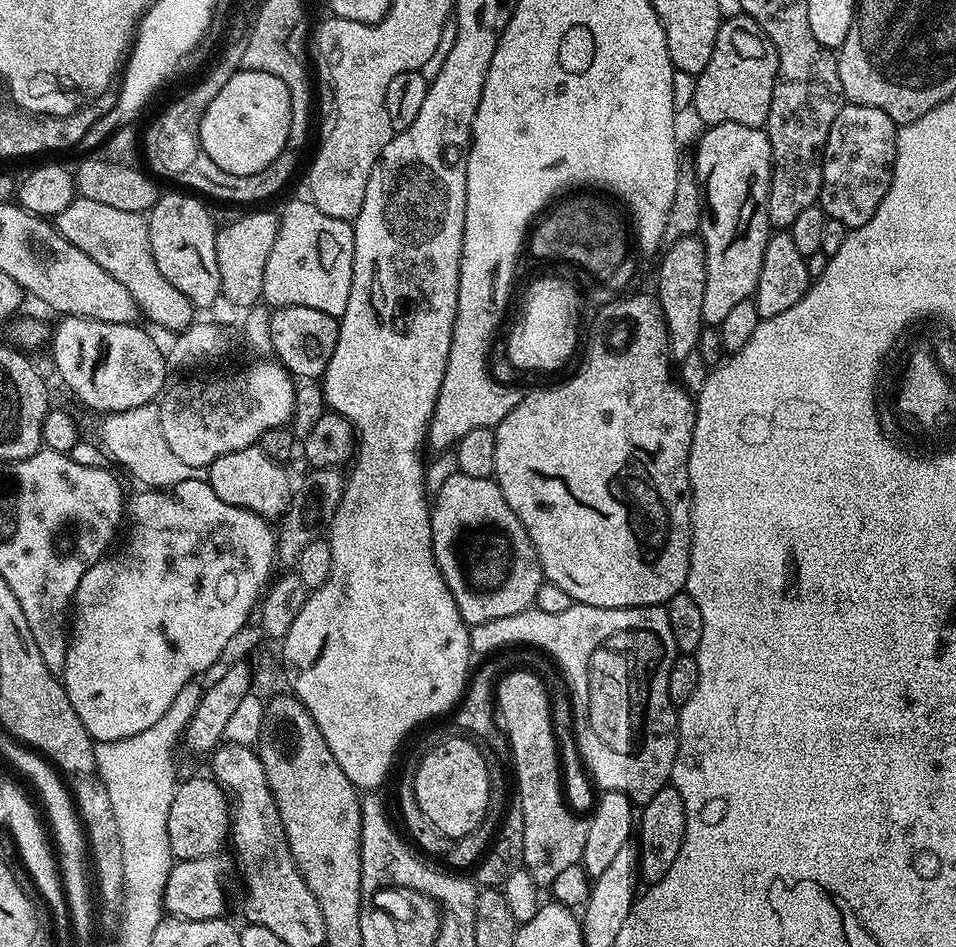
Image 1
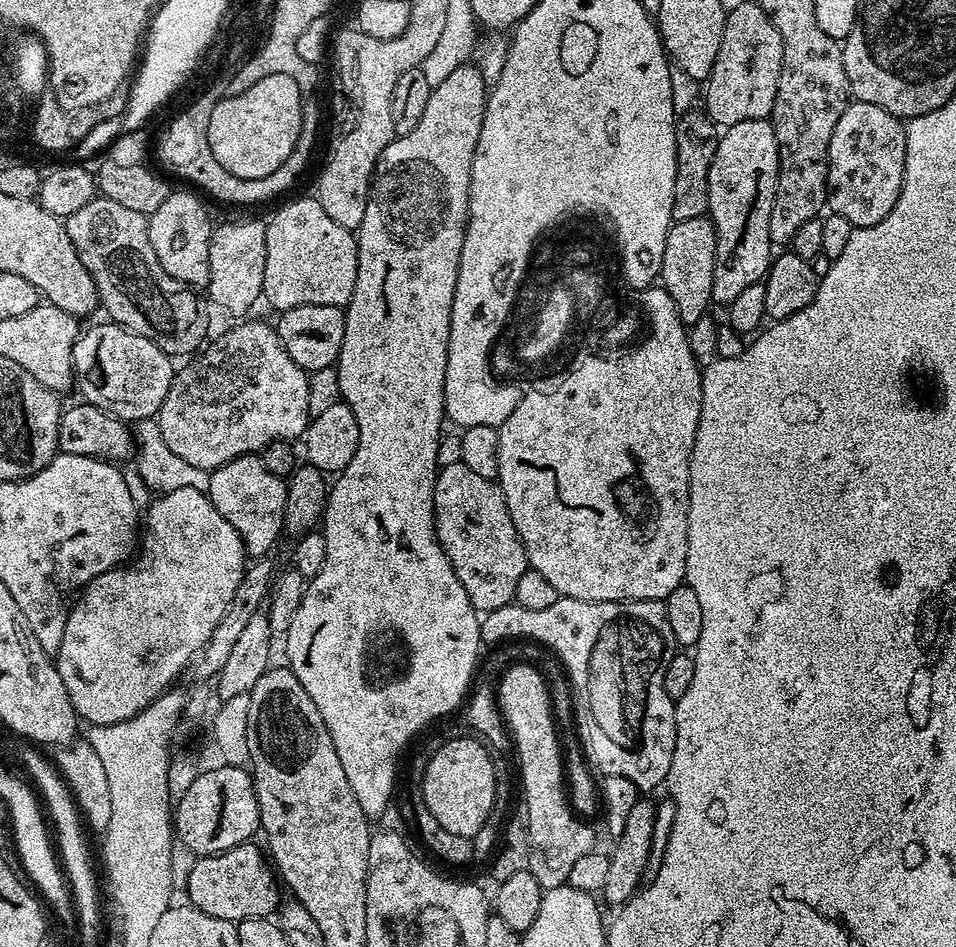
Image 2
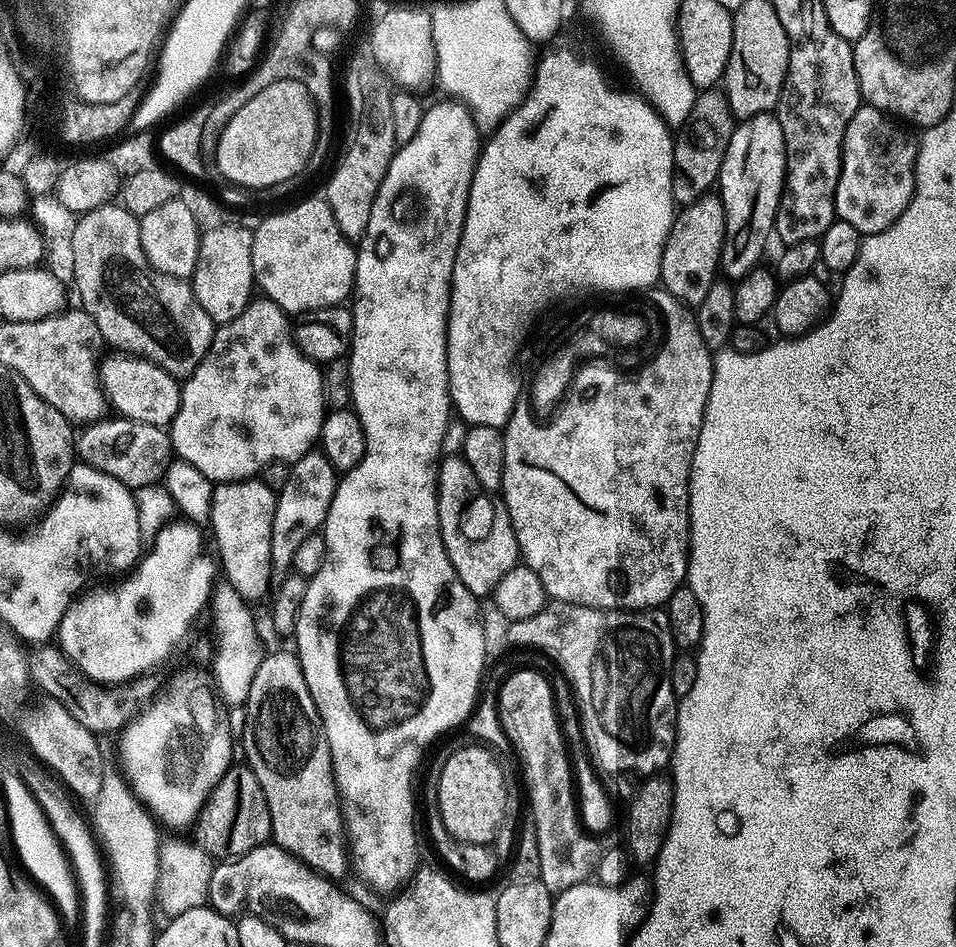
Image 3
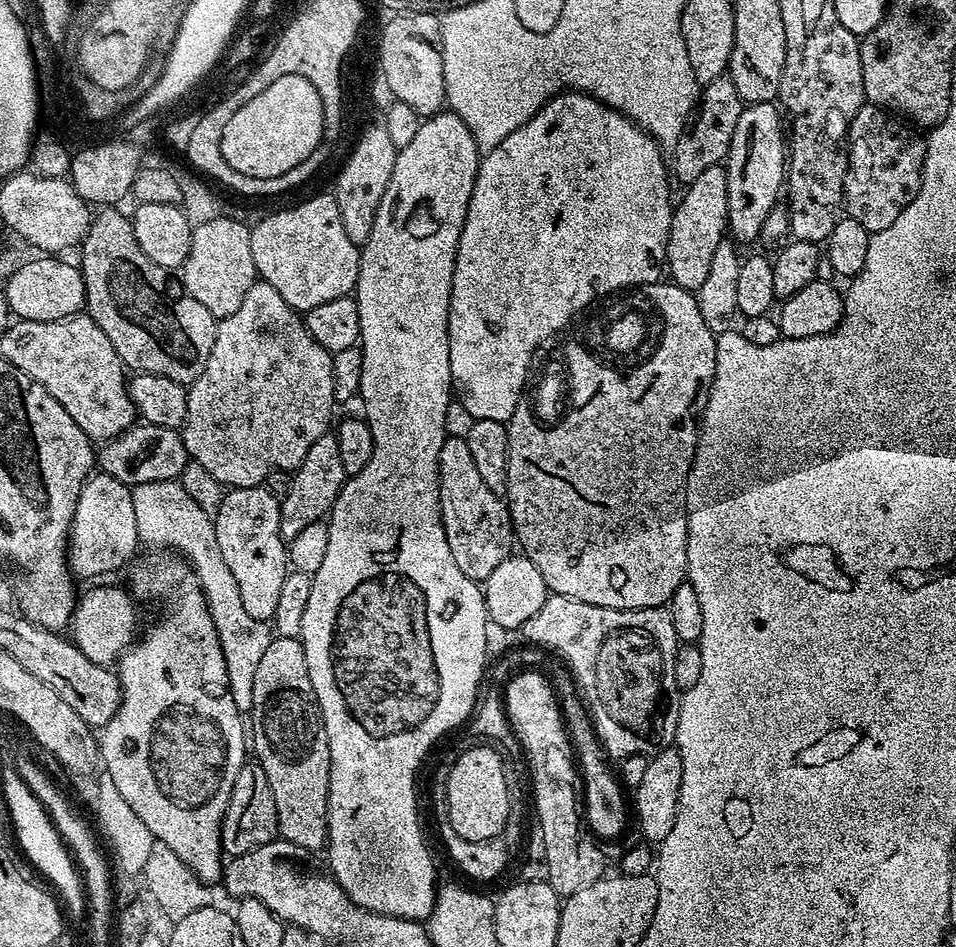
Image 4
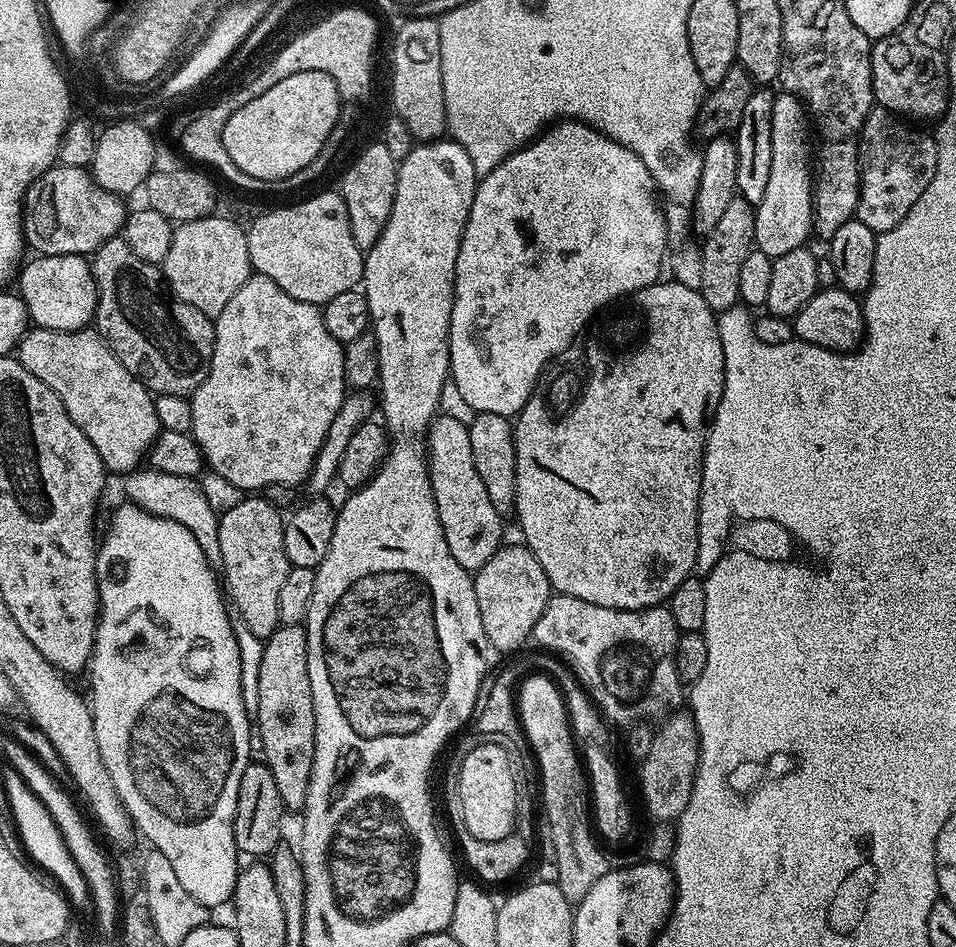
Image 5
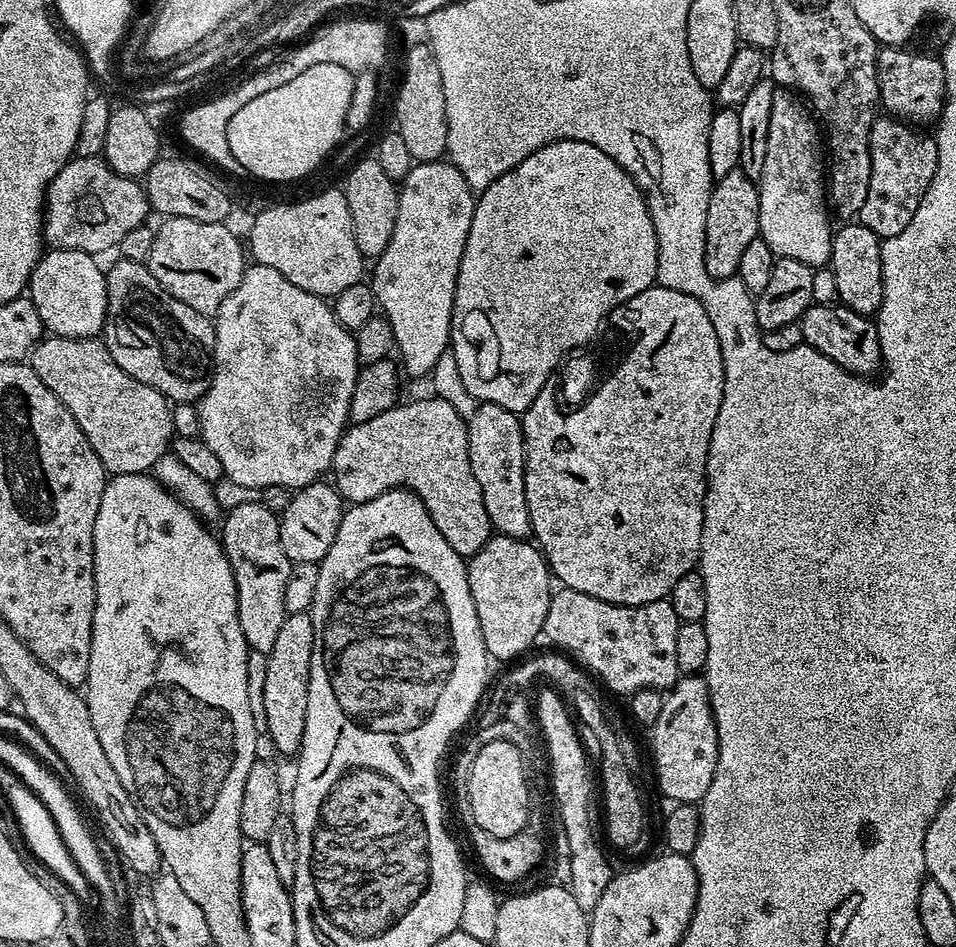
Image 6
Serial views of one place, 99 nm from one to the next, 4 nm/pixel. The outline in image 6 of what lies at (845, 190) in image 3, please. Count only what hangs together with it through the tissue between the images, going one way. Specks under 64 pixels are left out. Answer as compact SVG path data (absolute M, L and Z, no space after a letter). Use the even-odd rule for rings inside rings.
M884 114L873 120L868 135L870 146L870 190L866 190L866 202L862 202L859 223L865 224L881 241L894 234L902 234L914 218L914 210L922 202L934 170L938 170L938 146L931 135L917 130L913 125Z

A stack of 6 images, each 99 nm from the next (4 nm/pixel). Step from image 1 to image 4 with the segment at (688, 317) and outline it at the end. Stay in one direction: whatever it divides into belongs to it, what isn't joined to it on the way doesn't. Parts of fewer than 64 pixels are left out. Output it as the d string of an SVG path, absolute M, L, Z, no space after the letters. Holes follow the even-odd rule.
M724 164L710 166L703 174L698 174L694 182L683 189L684 197L675 201L672 209L672 225L668 231L668 241L664 251L666 261L666 272L670 275L671 283L685 288L687 292L695 294L706 282L706 273L710 270L710 258L714 258L714 250L725 243L728 232L728 170Z

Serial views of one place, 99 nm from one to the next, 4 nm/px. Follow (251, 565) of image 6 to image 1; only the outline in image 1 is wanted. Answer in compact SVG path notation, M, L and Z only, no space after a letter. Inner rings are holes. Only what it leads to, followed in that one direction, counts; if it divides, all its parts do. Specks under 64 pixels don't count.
M253 446L222 454L222 458L209 464L207 482L214 494L222 498L222 502L245 508L265 518L280 518L292 503L294 495L294 480L292 484L286 469L283 463L272 460L261 448Z

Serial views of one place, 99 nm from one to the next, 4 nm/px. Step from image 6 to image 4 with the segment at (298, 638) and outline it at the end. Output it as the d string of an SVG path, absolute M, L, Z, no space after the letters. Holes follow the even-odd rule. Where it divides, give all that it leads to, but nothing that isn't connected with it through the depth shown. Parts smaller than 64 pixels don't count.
M276 636L259 660L250 713L250 748L256 751L255 759L266 770L274 793L279 835L305 850L323 849L328 838L330 746L310 682L304 643L298 638Z

